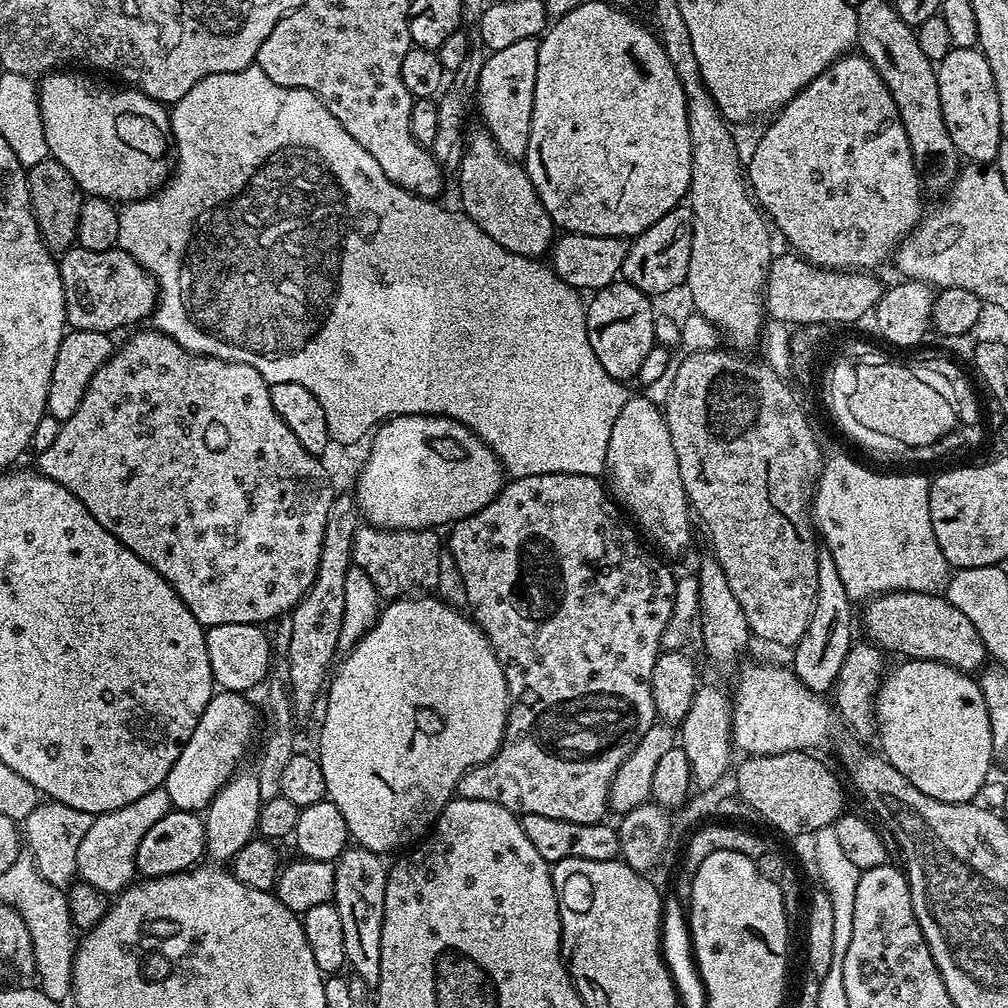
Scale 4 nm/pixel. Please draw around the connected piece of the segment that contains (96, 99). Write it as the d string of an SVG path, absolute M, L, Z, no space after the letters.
M57 70L49 72L39 81L38 91L40 93L40 113L42 114L42 130L46 134L46 146L48 147L48 155L53 160L62 162L62 166L66 166L66 170L70 170L74 182L78 182L81 192L88 196L100 196L103 200L111 200L113 202L131 202L133 200L142 200L151 197L167 181L170 175L170 137L172 134L172 121L170 112L165 105L159 100L150 98L146 93L140 91L139 88L131 86L119 86L115 88L112 84L103 84L100 80L95 80L87 71L84 72L68 72L72 70Z

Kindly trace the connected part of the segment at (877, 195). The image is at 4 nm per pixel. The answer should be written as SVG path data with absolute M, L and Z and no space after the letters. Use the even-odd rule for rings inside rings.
M845 54L841 56L825 72L818 74L818 78L814 78L814 82L806 85L796 97L799 100L814 102L814 138L810 140L810 130L808 130L808 140L806 140L804 124L800 124L802 130L792 130L794 132L794 140L788 140L788 134L778 134L778 132L786 132L782 128L786 126L786 120L790 116L777 111L771 117L771 120L773 119L772 123L761 134L760 141L757 142L756 149L752 152L752 157L749 160L747 157L746 160L746 183L751 195L762 209L765 217L774 225L775 231L777 233L780 231L797 248L793 249L801 257L806 258L809 264L817 264L819 268L834 268L837 270L876 270L876 267L887 256L889 259L895 253L900 241L913 228L917 227L918 211L923 209L922 194L924 195L924 188L919 172L916 169L916 163L913 162L913 152L910 150L910 142L906 138L906 126L902 126L902 118L898 114L898 106L894 106L894 98L890 94L886 82L878 74L878 70L862 54ZM800 136L802 136L804 152L802 152L800 158L796 158L796 148L798 148L798 142L800 142L796 138L800 138Z

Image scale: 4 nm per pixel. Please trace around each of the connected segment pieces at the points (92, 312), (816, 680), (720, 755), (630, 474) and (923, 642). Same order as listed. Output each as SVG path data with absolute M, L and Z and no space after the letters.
M73 246L59 257L60 277L66 298L67 327L116 334L127 324L136 324L153 315L158 299L155 278L135 258L117 246L95 252Z
M826 550L821 551L818 558L818 594L810 626L806 626L806 634L802 634L802 638L794 646L790 661L792 671L812 692L828 694L835 689L836 679L842 670L842 662L846 662L846 654L854 643L852 608L854 602L846 594L842 578L838 578L838 566L834 566L834 558Z
M701 683L694 694L694 702L690 702L690 710L686 718L679 725L678 740L684 749L686 758L690 758L690 770L692 771L692 783L697 789L712 788L724 775L729 775L730 765L733 763L732 752L732 696L720 684Z
M633 395L619 411L617 421L610 432L610 441L606 450L605 477L609 493L617 505L633 520L639 533L653 548L660 549L670 556L676 556L687 550L692 540L692 511L682 486L678 472L677 455L670 439L668 424L663 411L647 396Z
M883 592L880 596L871 597L863 608L867 639L887 653L901 652L901 657L910 660L942 662L969 674L979 673L985 667L986 653L978 630L974 630L970 618L966 618L966 614L962 614L962 610L958 610L958 606L954 606L943 595L935 592Z

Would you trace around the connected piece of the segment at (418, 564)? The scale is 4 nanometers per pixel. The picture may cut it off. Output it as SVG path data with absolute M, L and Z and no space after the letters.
M357 527L352 536L352 563L363 568L385 601L428 594L438 586L442 536L431 528Z

